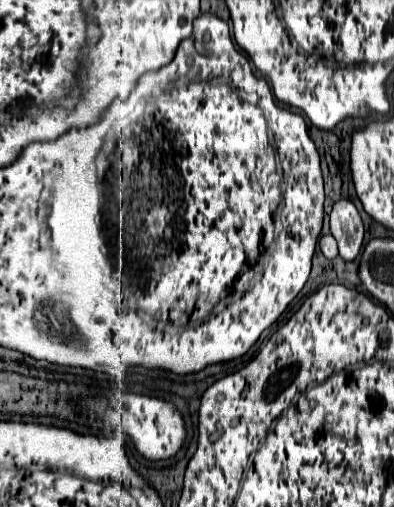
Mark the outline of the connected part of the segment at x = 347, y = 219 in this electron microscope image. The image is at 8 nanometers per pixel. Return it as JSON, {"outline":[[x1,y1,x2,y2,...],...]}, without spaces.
{"outline":[[338,201,330,213,330,231,338,241,340,257,344,261,354,261,360,255,364,241,364,225,358,209,352,201]]}

